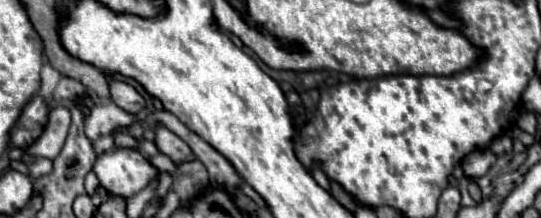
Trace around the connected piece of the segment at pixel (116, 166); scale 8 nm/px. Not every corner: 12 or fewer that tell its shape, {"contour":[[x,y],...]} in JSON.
{"contour":[[115,146],[93,174],[115,198],[129,200],[159,178],[137,148]]}

